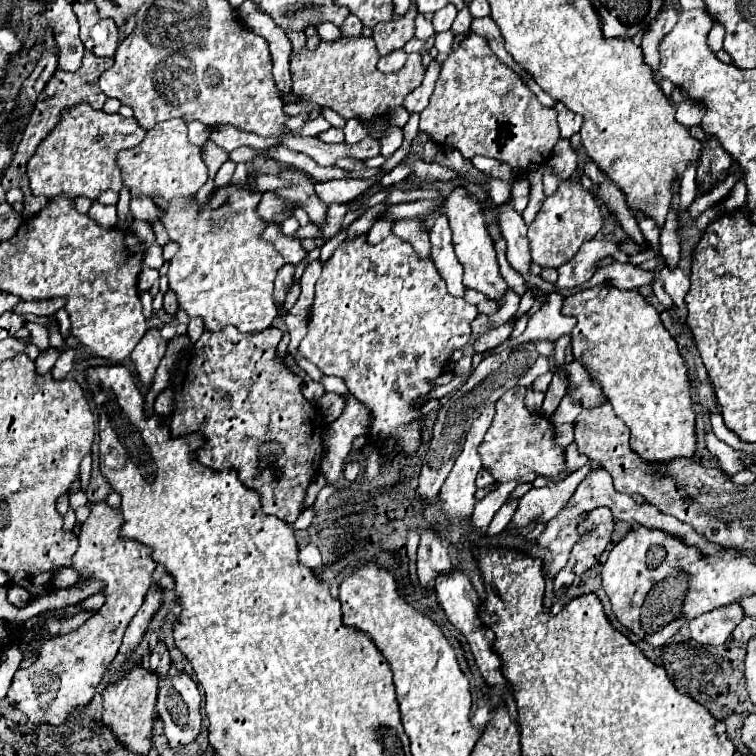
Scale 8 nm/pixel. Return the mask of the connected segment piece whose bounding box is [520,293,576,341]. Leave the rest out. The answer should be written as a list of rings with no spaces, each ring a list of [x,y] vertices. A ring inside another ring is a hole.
[[[550,293],[548,303],[530,317],[528,327],[522,333],[520,341],[536,341],[536,339],[556,341],[562,335],[570,333],[572,327],[576,325],[576,317],[564,317],[560,315],[560,309],[562,309],[562,295]]]

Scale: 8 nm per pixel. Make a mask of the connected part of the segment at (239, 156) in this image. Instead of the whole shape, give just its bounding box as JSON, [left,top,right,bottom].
[230,147,256,163]

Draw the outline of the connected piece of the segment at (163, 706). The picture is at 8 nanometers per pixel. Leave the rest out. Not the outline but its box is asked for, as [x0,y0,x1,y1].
[158,675,202,751]

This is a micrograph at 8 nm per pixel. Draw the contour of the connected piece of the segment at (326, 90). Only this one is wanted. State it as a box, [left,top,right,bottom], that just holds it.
[290,37,424,123]

